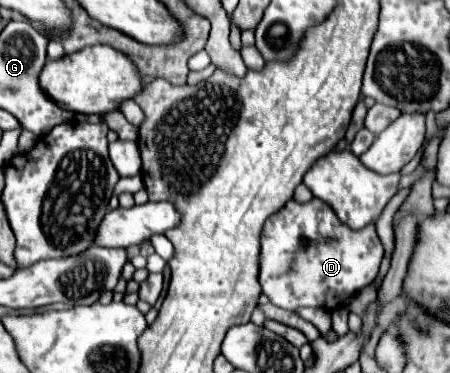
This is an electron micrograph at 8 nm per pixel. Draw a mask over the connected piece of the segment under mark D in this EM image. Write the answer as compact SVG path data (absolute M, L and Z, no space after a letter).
M313 198L305 204L289 200L263 226L259 282L263 282L263 294L279 308L291 312L301 306L335 310L351 294L373 282L383 254L375 224L353 232L337 220L333 208L323 200Z

